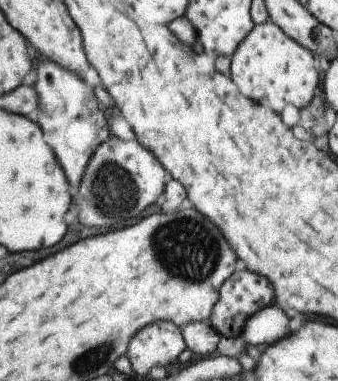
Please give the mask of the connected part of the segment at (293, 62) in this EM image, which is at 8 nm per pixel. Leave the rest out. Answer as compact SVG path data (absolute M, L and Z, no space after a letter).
M269 19L254 24L249 33L243 37L239 45L229 56L229 77L237 85L239 93L261 103L265 107L281 113L286 105L294 105L297 109L305 107L313 95L313 89L319 83L321 73L313 67L311 52L282 33Z

